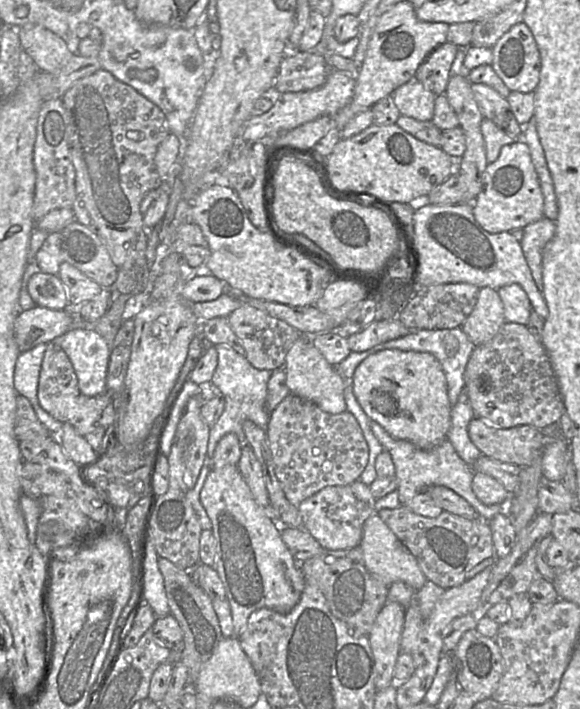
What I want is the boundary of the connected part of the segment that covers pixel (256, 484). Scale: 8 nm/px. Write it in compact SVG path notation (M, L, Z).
M248 442L242 446L241 456L237 466L255 501L265 509L269 507L269 494L266 488L262 466Z

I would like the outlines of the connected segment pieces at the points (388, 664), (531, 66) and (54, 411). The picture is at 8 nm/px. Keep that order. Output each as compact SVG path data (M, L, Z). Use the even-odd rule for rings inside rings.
M387 601L379 612L368 635L375 667L375 687L382 690L394 683L394 669L400 651L405 608L398 602Z
M523 21L497 40L492 54L491 66L510 91L534 92L540 77L540 53Z
M50 342L47 344L41 363L37 397L40 406L61 423L71 424L83 436L98 455L104 452L103 437L105 428L100 425L106 407L112 403L107 391L97 396L85 396L79 388L72 363L61 347Z

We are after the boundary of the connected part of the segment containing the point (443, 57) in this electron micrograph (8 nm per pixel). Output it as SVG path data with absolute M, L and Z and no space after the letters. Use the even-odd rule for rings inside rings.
M445 42L433 49L415 71L414 78L436 96L444 94L450 78L450 68L459 47Z

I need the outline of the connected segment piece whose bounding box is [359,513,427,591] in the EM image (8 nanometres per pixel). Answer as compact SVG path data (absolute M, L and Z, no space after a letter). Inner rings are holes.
M373 513L365 521L359 547L362 551L367 569L386 583L392 584L400 581L408 584L414 590L419 591L427 582L427 578L423 574L416 558L377 513Z

